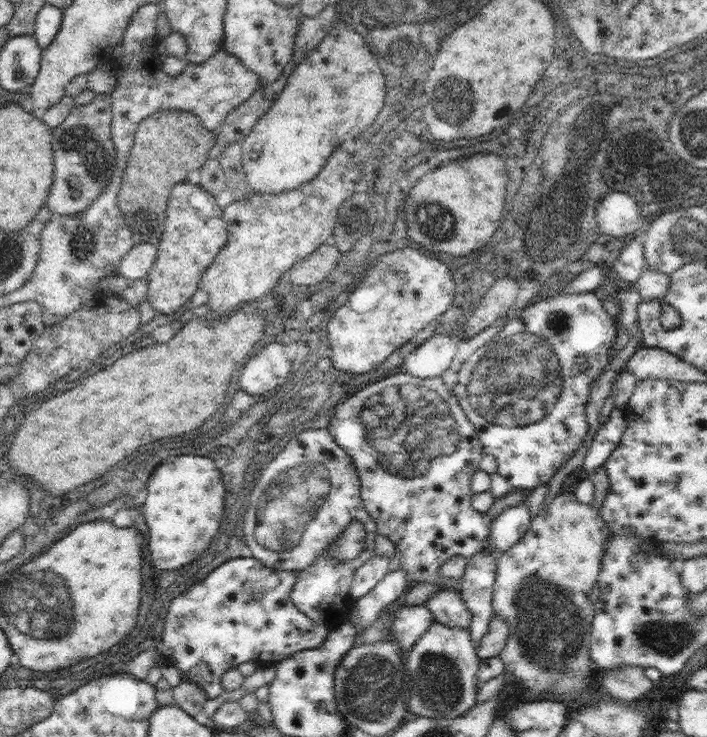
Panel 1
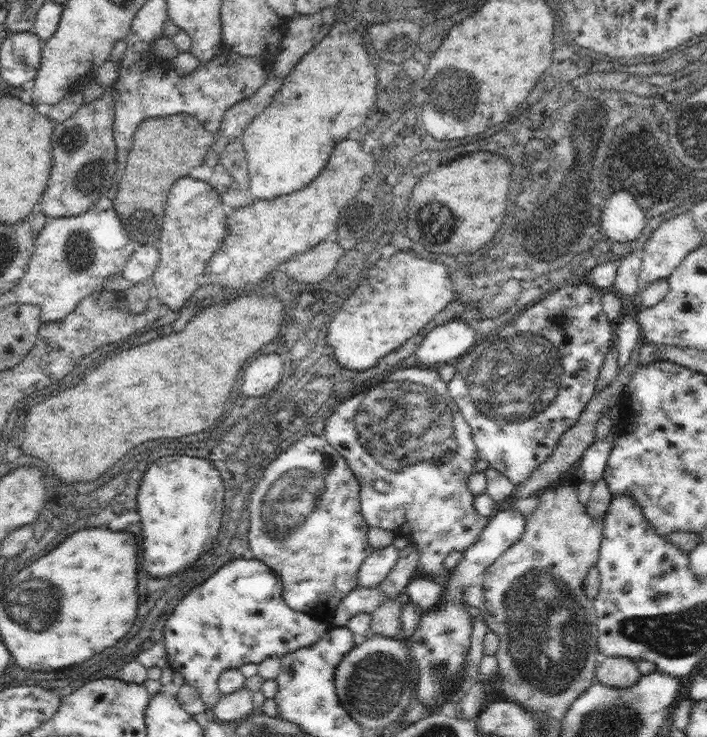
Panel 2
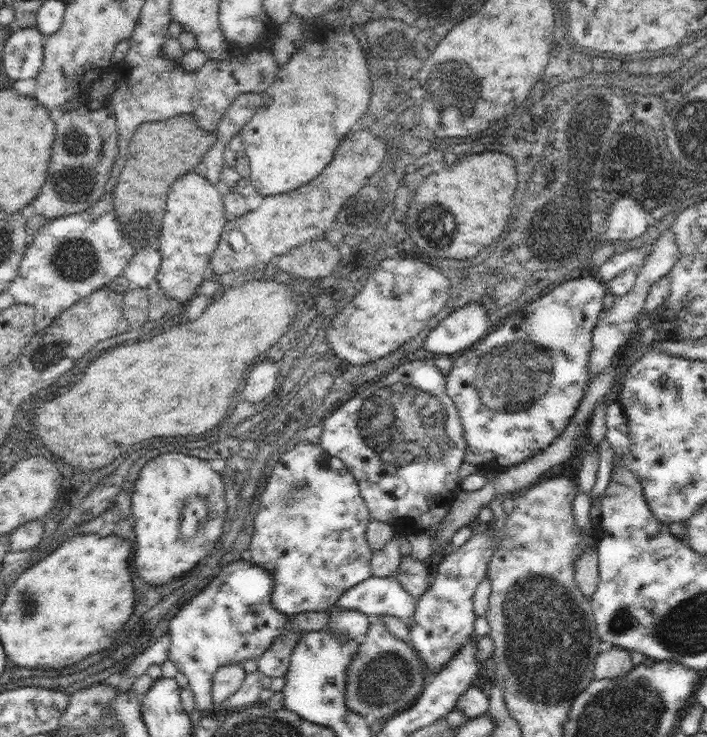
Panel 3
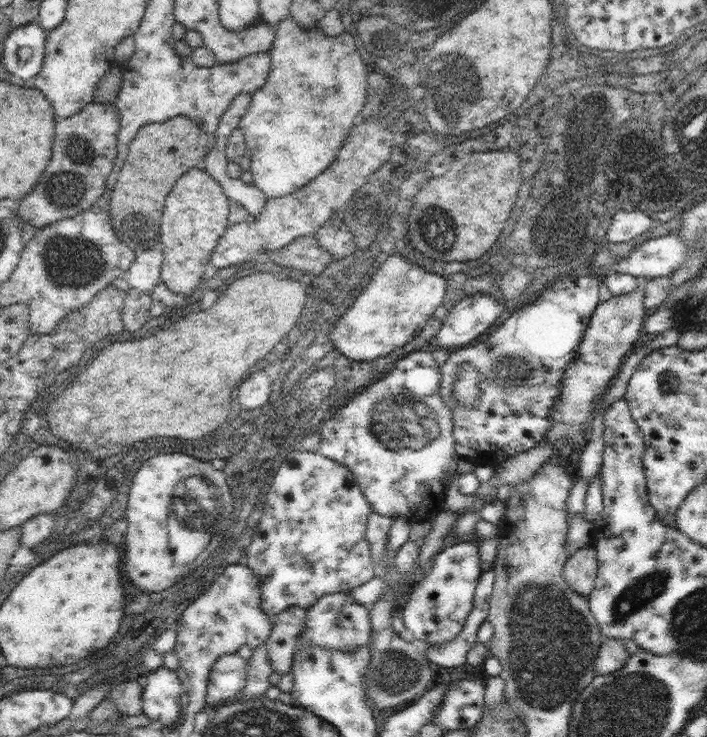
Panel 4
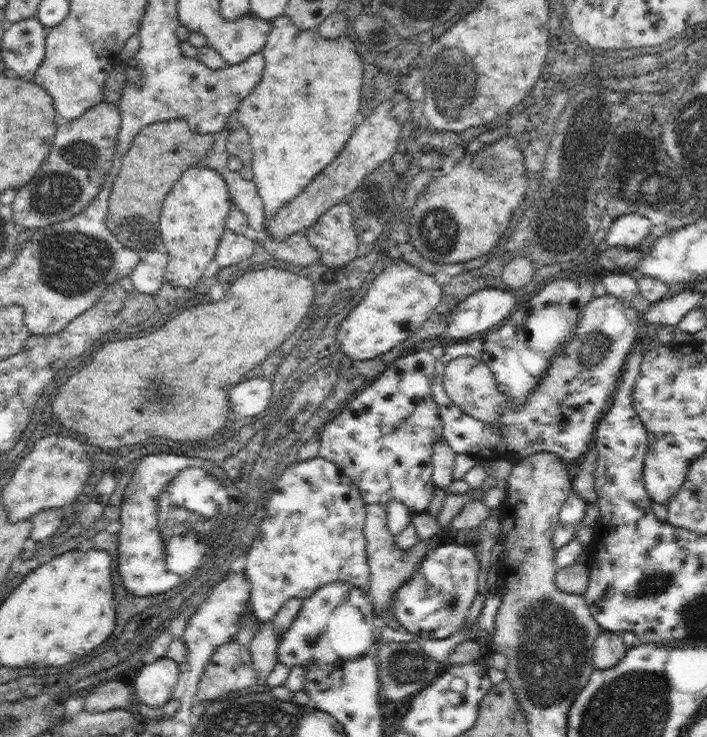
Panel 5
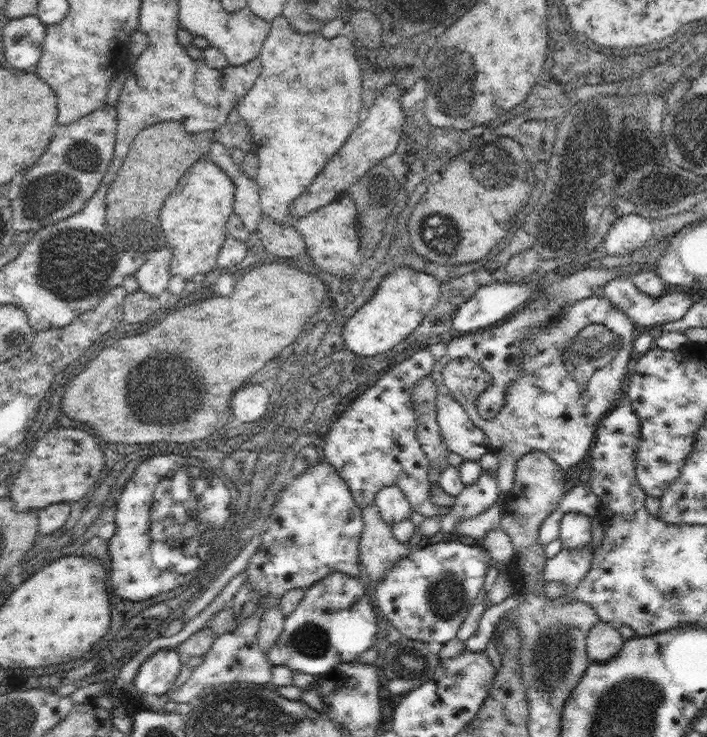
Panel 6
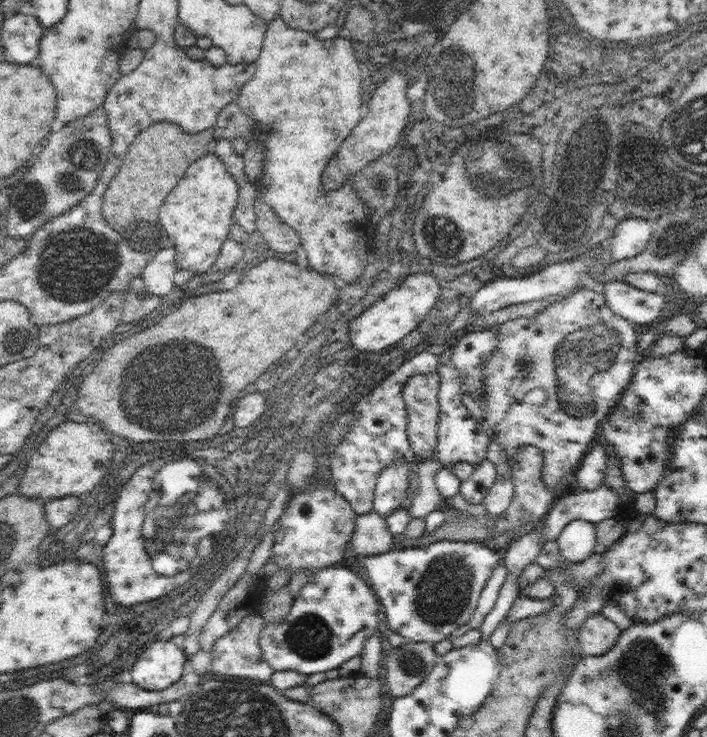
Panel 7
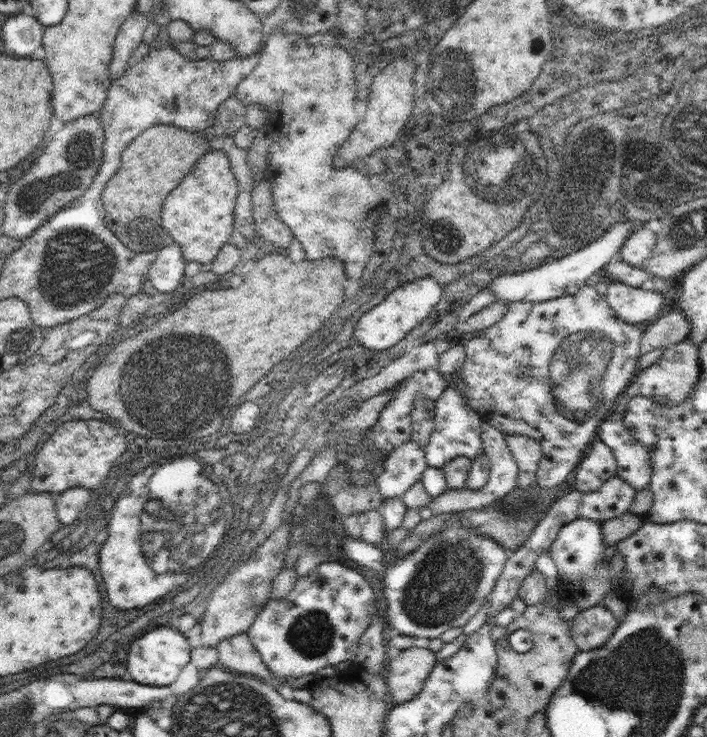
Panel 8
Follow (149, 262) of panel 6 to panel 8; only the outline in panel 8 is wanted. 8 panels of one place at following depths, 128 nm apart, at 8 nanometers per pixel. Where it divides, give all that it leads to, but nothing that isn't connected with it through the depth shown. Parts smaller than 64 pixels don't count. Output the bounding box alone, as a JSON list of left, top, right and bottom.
[148,245,187,294]

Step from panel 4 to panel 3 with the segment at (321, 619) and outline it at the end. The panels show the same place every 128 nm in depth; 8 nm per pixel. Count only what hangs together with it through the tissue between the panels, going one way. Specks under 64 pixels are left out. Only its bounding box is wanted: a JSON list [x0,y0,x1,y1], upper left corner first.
[326,604,370,644]

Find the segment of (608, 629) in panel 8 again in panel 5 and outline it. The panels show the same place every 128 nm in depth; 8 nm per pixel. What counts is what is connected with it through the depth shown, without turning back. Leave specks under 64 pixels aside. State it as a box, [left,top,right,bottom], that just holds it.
[592,628,627,670]

